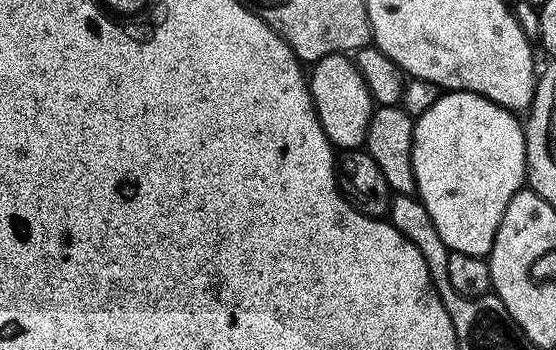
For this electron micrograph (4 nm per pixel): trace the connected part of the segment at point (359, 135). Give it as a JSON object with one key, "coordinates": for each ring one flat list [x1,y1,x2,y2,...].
{"coordinates":[[344,54,317,60,311,68,312,101,326,138,336,150,361,147,368,139,368,127,374,111,374,101,362,74,356,69,355,63]]}

